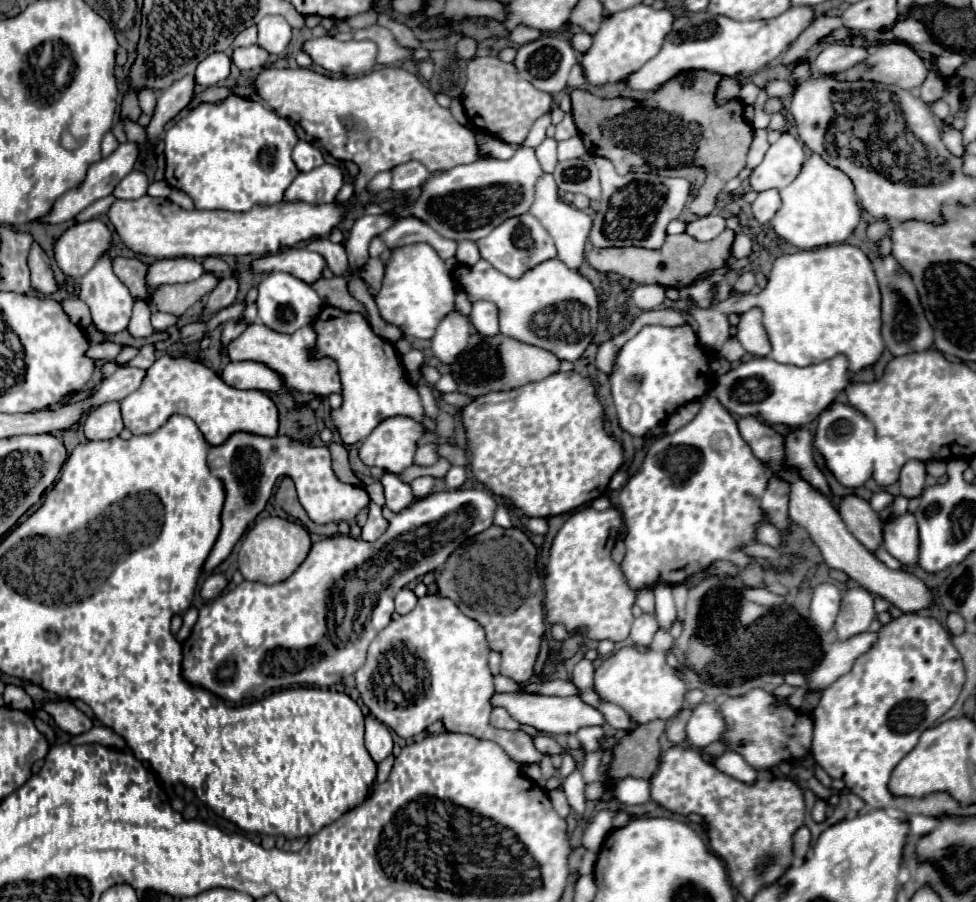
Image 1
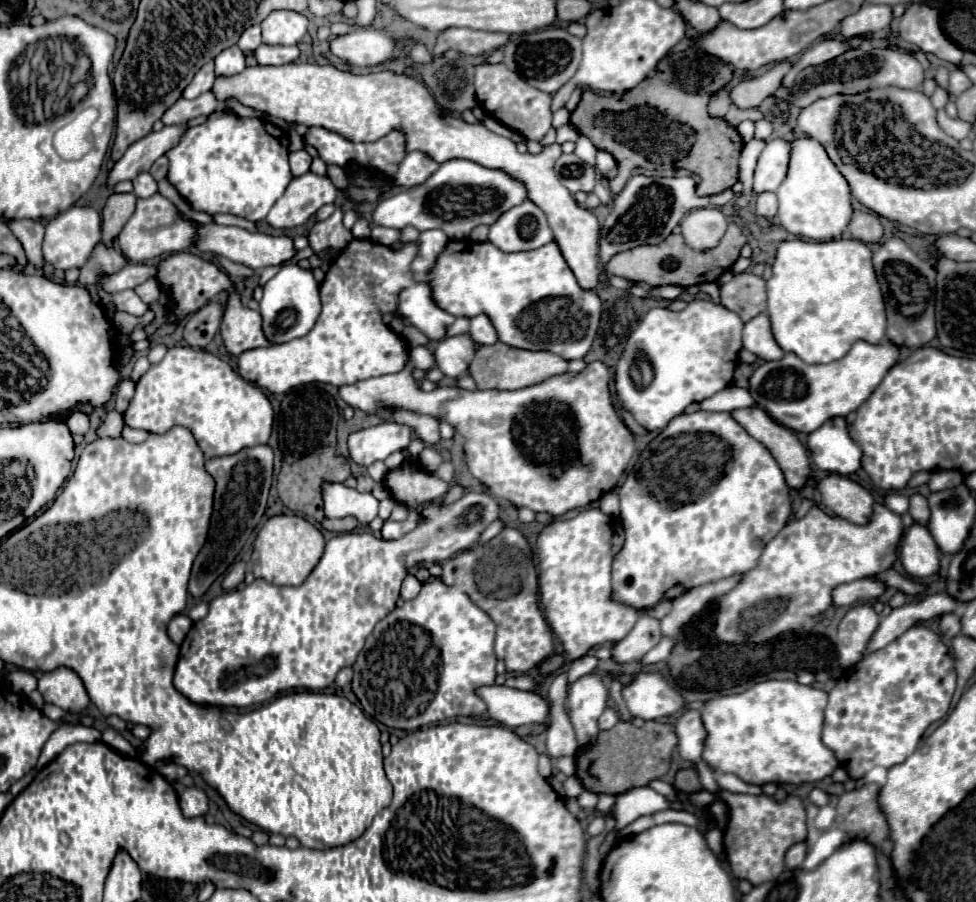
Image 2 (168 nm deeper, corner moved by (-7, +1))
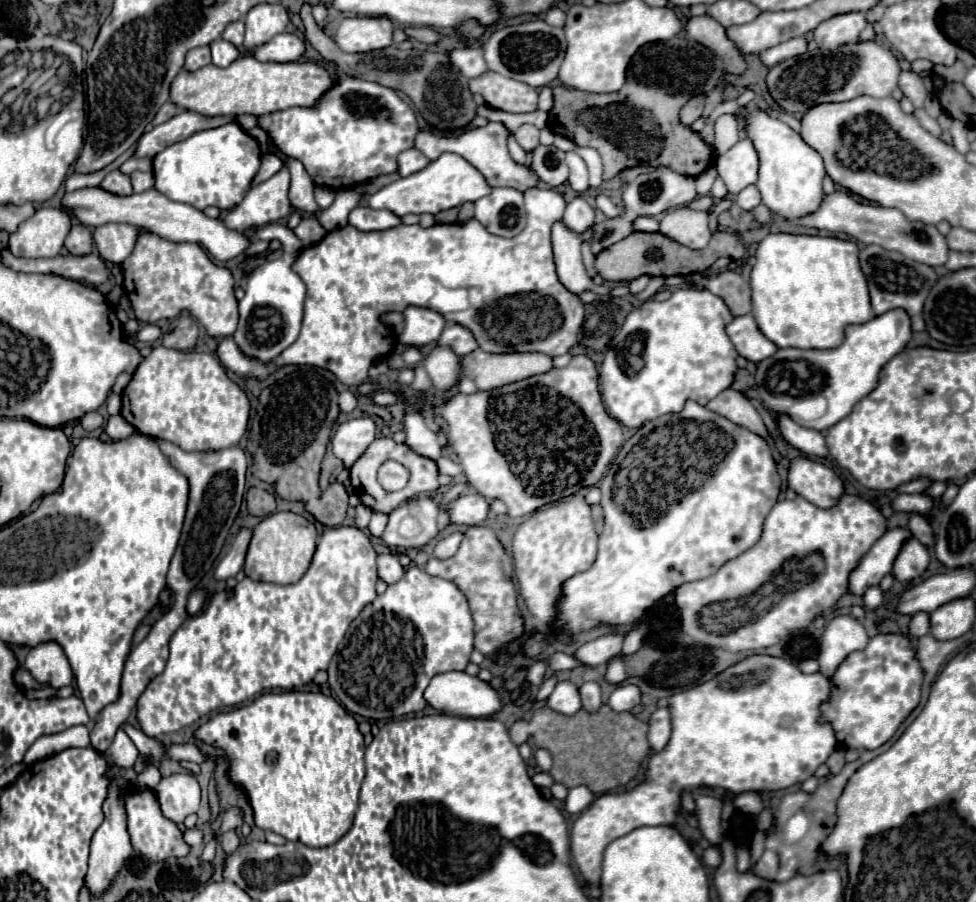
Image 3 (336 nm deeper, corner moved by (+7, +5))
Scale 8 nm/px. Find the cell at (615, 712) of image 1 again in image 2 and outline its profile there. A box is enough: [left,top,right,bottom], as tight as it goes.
[567,674,609,746]

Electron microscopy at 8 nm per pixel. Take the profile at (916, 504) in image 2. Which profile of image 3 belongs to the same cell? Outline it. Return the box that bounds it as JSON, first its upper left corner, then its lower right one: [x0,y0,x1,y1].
[907,514,933,546]

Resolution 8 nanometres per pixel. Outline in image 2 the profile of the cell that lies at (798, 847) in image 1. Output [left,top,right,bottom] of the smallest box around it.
[785,842,805,870]

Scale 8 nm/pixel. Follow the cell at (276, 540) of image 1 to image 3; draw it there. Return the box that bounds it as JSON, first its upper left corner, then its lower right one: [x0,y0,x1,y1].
[243,512,317,584]

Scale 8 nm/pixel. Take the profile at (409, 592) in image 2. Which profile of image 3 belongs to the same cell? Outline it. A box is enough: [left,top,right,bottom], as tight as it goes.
[377,554,405,584]

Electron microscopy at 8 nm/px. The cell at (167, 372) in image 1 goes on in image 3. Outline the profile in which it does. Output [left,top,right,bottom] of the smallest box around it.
[121,346,249,452]

